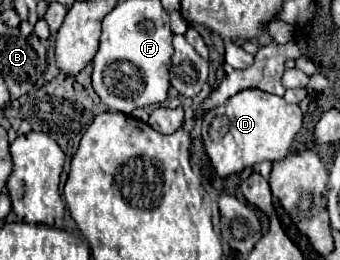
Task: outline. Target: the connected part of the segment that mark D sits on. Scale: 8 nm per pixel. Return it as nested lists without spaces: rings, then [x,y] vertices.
[[[245,89],[231,97],[217,109],[211,109],[203,117],[203,143],[205,151],[219,177],[241,173],[245,167],[253,167],[261,161],[283,159],[295,135],[301,131],[303,111],[299,105],[287,103],[283,97],[265,93],[261,89]]]

